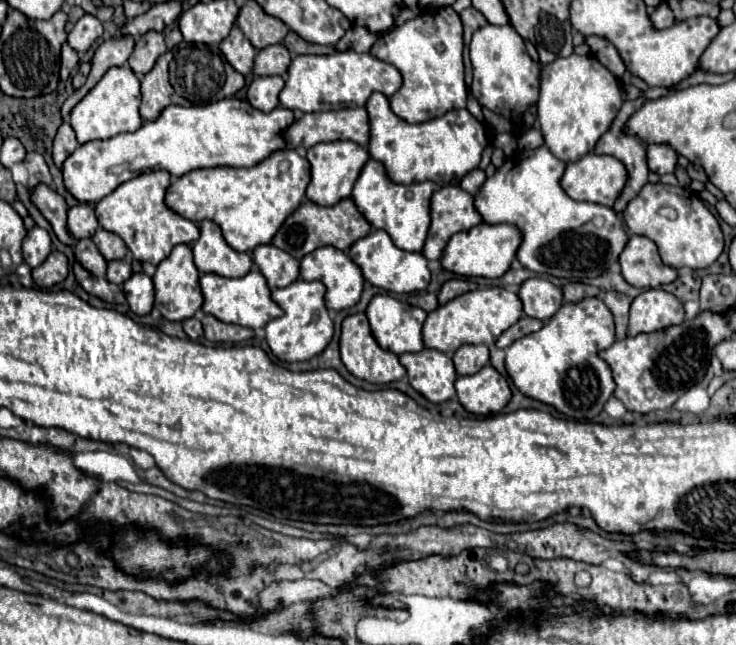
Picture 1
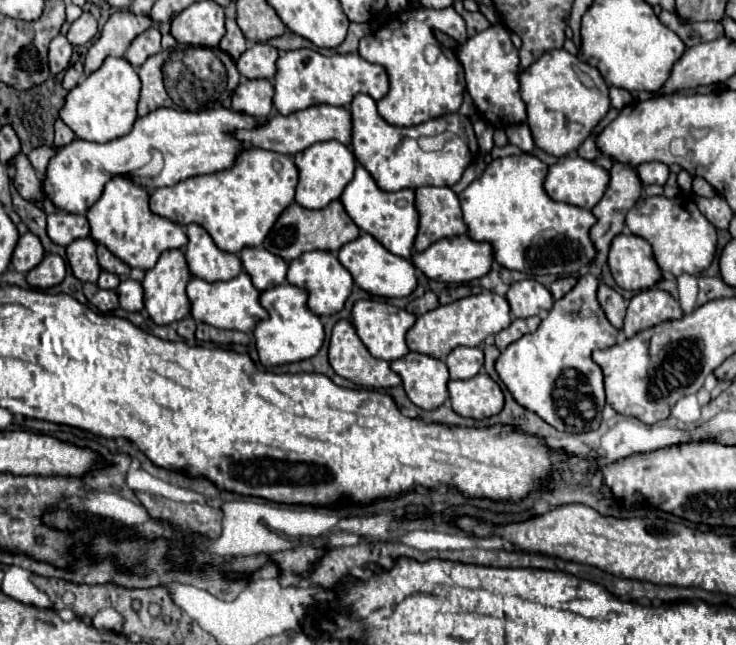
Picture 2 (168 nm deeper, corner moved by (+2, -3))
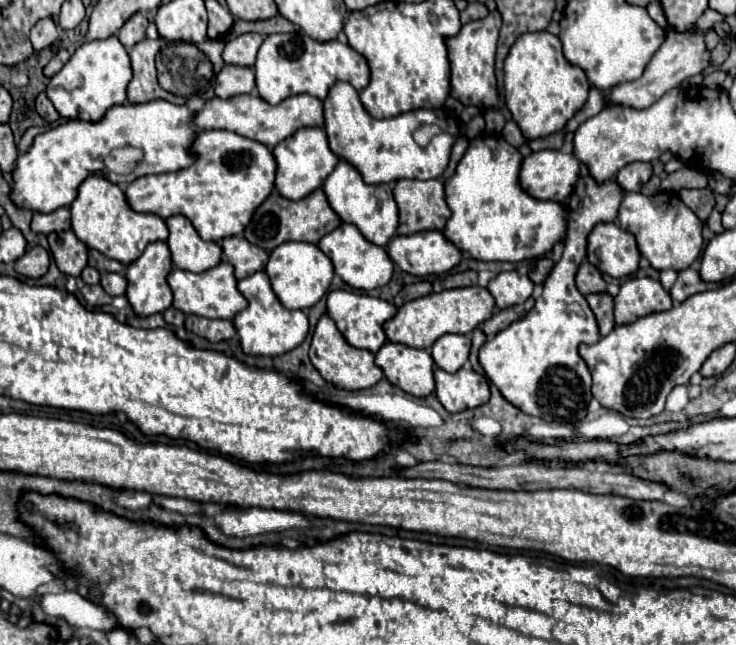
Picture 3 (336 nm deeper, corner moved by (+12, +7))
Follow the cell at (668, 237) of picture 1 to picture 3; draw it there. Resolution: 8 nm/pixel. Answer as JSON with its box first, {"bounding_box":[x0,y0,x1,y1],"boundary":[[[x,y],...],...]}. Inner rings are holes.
{"bounding_box":[618,192,702,270],"boundary":[[[626,192],[618,212],[620,228],[632,232],[636,236],[640,254],[650,260],[652,268],[656,270],[684,270],[692,266],[692,262],[702,252],[702,222],[700,218],[686,208],[686,204],[670,194],[658,192],[656,196],[644,196],[640,192]]]}

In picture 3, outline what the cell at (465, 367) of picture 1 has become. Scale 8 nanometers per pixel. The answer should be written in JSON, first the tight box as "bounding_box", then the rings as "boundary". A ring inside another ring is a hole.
{"bounding_box":[432,334,470,372],"boundary":[[[444,334],[432,346],[432,358],[438,368],[456,372],[464,366],[470,352],[470,338],[464,334]]]}

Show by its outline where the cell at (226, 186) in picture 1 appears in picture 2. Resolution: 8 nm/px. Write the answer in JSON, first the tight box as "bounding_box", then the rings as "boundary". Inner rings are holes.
{"bounding_box":[150,148,298,252],"boundary":[[[244,148],[228,170],[194,176],[174,186],[158,188],[150,196],[150,210],[180,226],[198,224],[224,252],[240,252],[246,246],[260,246],[278,214],[294,202],[298,168],[290,156]]]}

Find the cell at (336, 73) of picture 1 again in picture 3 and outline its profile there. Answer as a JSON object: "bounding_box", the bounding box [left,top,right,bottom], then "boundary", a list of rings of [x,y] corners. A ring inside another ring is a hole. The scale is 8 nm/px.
{"bounding_box":[254,34,370,104],"boundary":[[[270,34],[264,38],[254,64],[258,94],[268,104],[280,104],[280,100],[292,94],[310,94],[324,100],[330,88],[338,82],[350,82],[356,90],[362,90],[370,82],[370,68],[362,54],[338,40],[318,42],[306,34]]]}

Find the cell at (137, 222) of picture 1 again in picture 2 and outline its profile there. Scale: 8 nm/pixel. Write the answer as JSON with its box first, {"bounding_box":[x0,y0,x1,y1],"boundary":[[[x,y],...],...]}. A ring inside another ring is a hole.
{"bounding_box":[86,176,188,270],"boundary":[[[114,176],[104,186],[104,192],[98,202],[94,202],[94,206],[86,214],[90,222],[90,238],[106,246],[116,258],[122,258],[122,262],[126,262],[130,268],[140,270],[150,270],[164,250],[182,250],[188,242],[182,226],[150,212],[148,198],[150,194],[138,188],[130,178]]]}

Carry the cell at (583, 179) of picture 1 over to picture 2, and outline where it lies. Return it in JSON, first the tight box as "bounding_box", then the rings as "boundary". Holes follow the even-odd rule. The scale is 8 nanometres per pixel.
{"bounding_box":[544,156,608,210],"boundary":[[[568,156],[548,168],[544,190],[556,202],[592,210],[608,186],[608,172],[580,156]]]}

